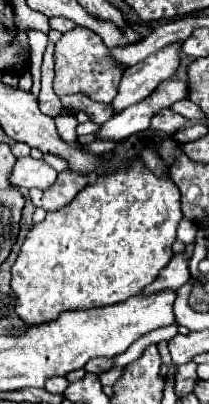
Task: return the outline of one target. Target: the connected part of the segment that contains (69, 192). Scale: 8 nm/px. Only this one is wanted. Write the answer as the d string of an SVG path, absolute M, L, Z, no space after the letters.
M64 170L58 174L56 184L52 186L52 190L30 190L30 200L34 206L56 212L60 208L64 208L66 204L70 204L74 200L74 196L86 188L90 184L90 178L84 174L76 174L72 170Z

